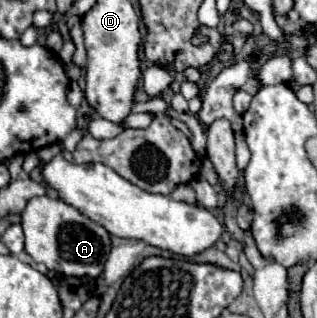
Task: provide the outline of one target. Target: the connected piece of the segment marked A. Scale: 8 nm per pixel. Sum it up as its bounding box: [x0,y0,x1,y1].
[20,195,112,279]

